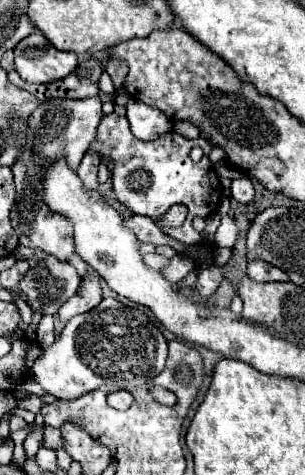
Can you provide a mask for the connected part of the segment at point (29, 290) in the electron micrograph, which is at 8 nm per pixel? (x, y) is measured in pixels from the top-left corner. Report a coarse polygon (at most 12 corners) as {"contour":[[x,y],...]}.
{"contour":[[43,251],[19,281],[27,305],[55,315],[81,277]]}

